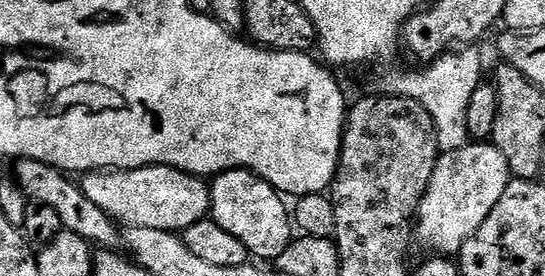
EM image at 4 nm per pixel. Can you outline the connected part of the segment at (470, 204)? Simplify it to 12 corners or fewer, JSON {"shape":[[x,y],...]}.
{"shape":[[493,143],[442,152],[413,239],[450,258],[511,179]]}

